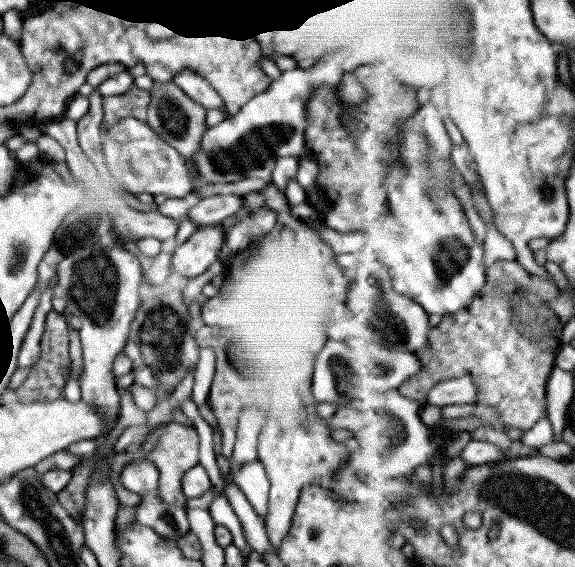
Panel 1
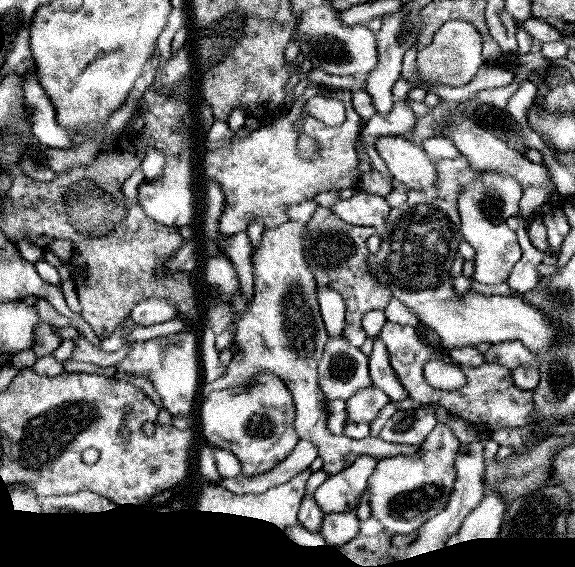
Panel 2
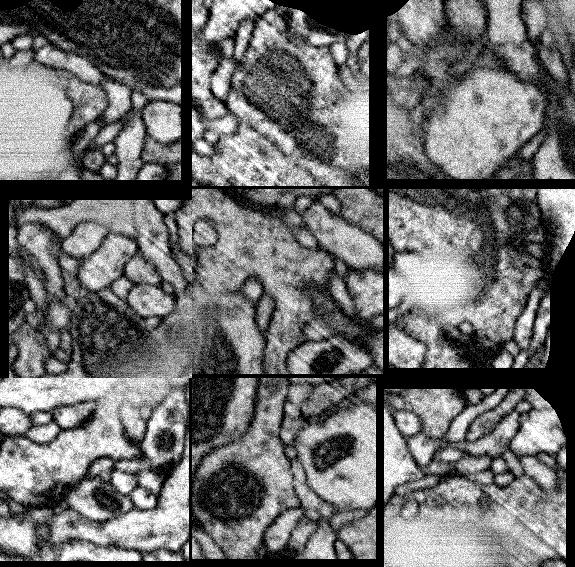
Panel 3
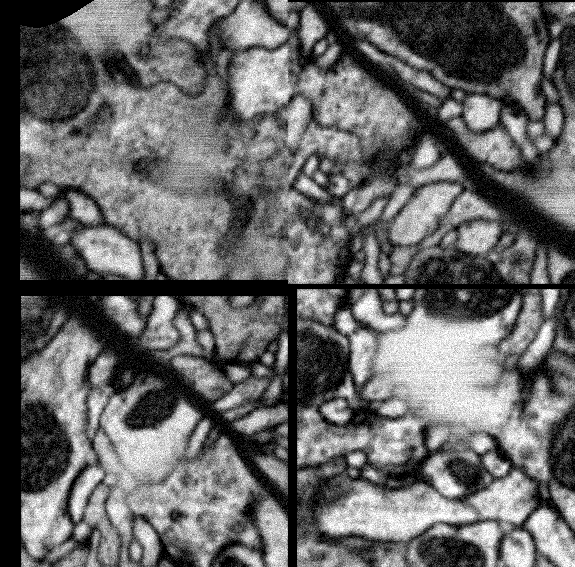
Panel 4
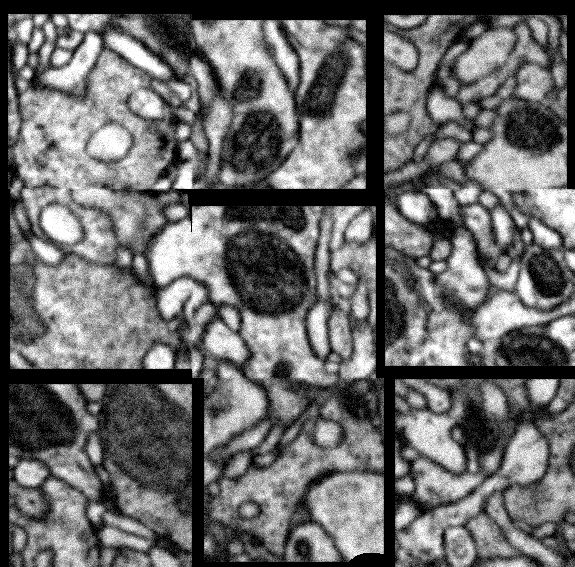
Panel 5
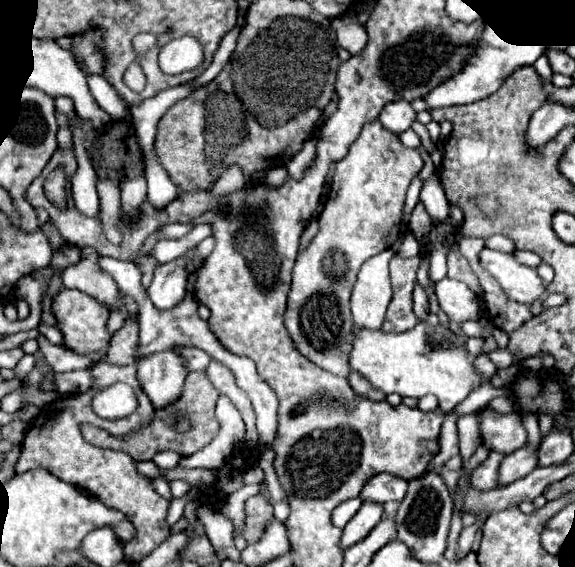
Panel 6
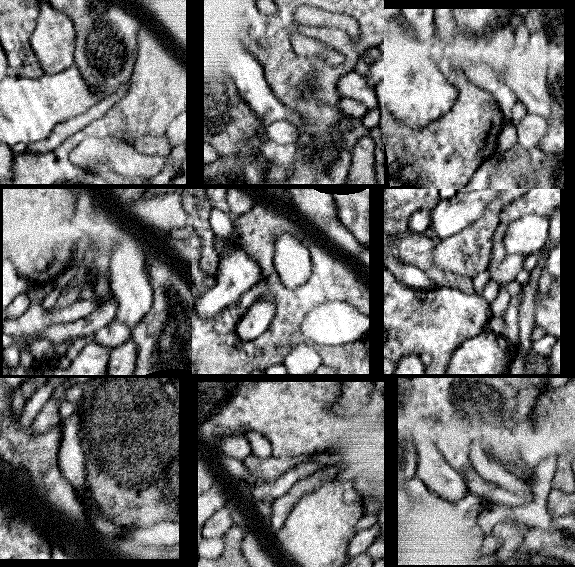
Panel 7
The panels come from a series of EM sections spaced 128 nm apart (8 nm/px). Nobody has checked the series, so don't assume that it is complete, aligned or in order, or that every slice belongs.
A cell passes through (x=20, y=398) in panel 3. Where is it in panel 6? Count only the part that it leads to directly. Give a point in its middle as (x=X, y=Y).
(x=432, y=361)

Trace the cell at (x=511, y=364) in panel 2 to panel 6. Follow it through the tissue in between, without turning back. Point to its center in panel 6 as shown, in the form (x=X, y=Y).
(x=502, y=433)

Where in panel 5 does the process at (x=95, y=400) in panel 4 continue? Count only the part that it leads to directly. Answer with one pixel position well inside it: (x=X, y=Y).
(x=345, y=290)

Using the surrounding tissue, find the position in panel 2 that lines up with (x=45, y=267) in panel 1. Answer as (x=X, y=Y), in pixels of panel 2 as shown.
(x=546, y=168)

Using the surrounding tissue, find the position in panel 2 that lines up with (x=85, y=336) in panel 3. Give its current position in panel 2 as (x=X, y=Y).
(x=445, y=249)

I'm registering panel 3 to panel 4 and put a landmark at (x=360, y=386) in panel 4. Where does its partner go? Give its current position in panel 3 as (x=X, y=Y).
(x=9, y=414)

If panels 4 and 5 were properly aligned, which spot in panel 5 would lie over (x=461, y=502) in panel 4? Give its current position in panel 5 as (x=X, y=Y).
(x=542, y=301)

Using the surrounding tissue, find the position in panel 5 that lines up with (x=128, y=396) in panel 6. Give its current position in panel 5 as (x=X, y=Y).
(x=287, y=381)

